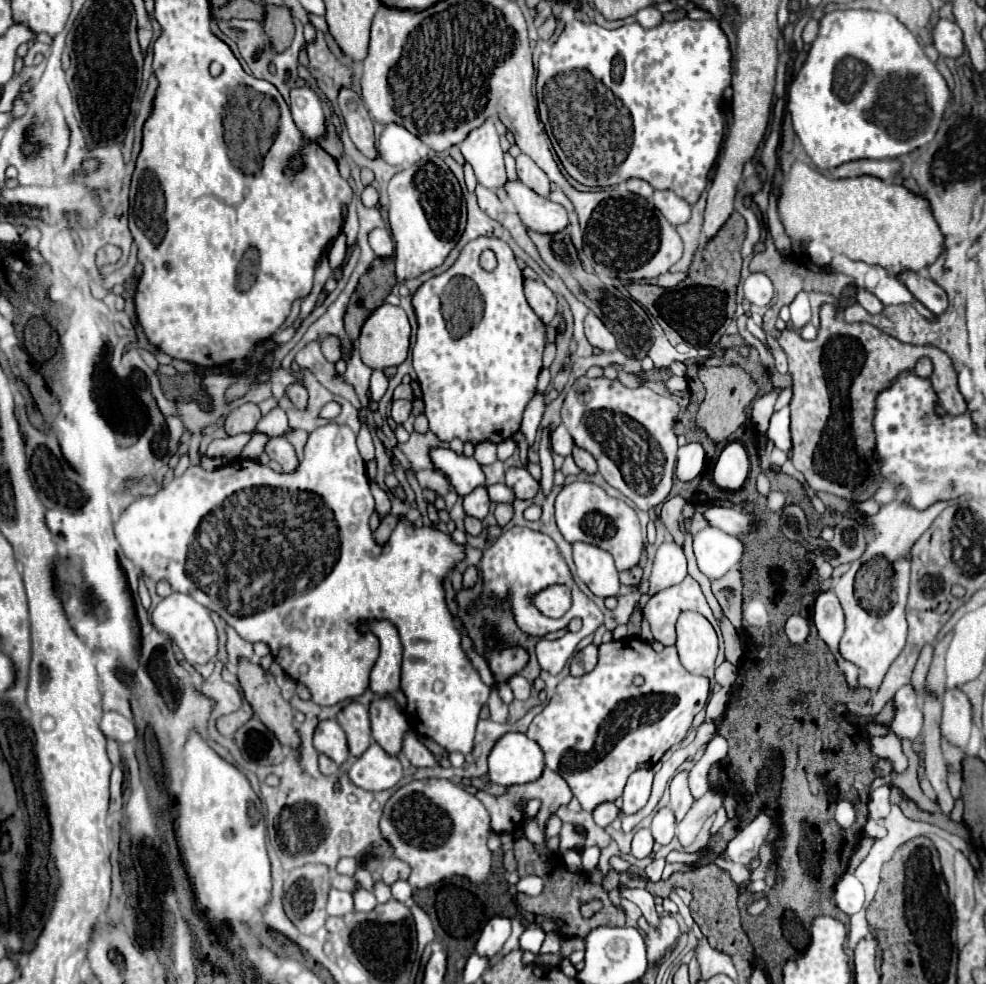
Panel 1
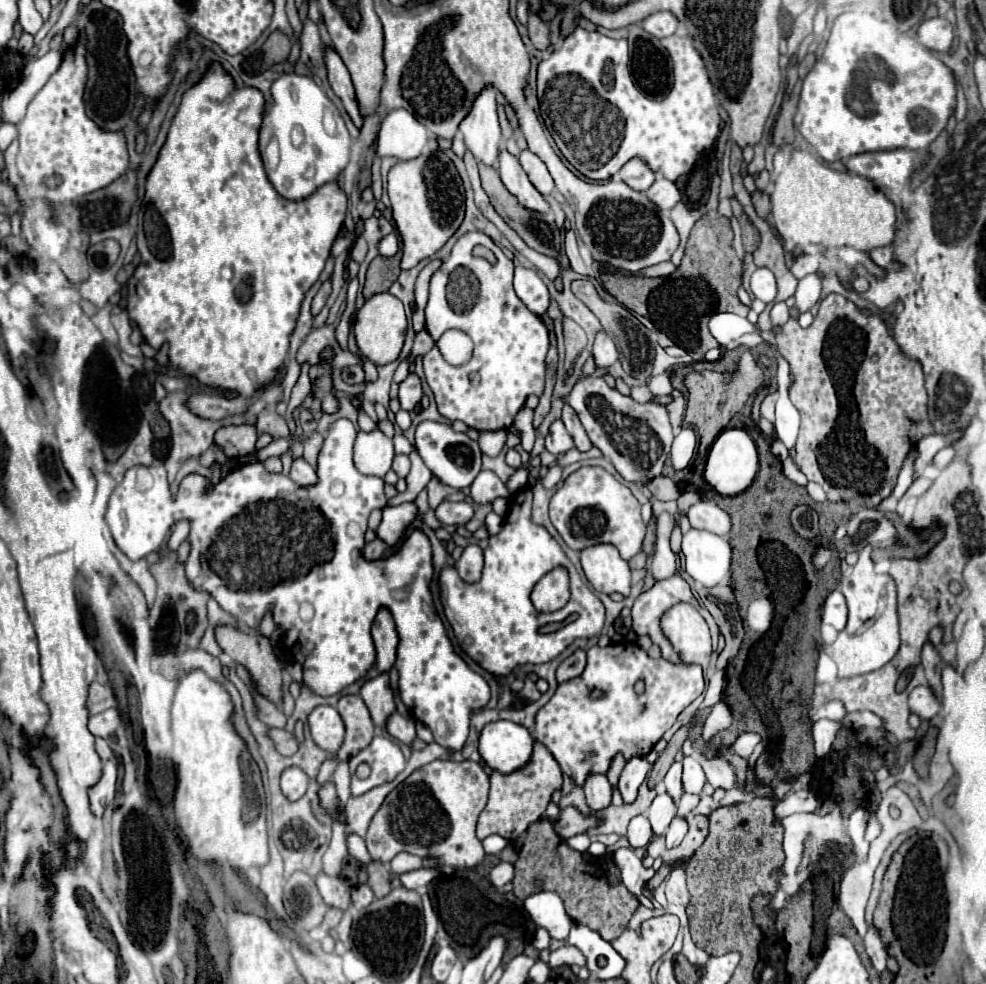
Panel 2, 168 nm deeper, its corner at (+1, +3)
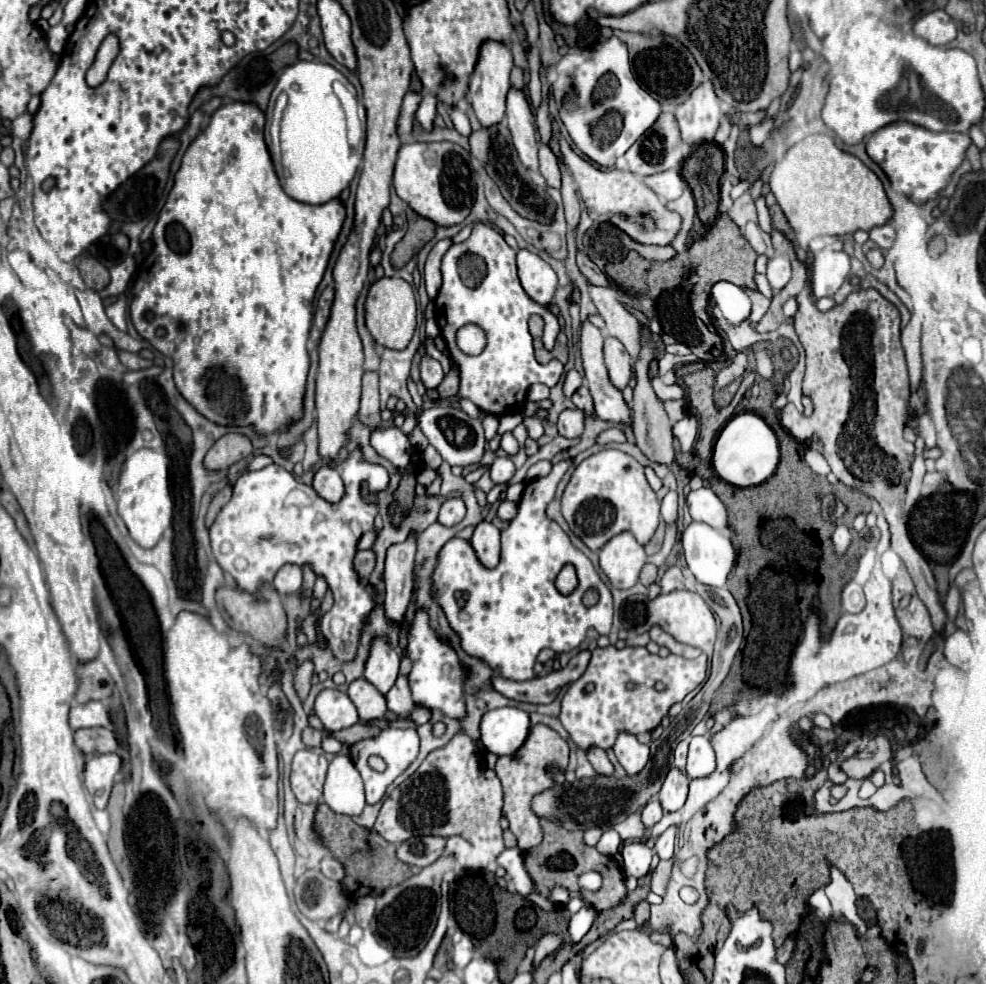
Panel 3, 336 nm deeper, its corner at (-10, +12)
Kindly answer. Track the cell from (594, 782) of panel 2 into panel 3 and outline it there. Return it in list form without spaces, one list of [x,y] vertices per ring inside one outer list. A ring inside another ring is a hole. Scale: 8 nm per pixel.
[[[591,745],[591,747],[587,749],[587,759],[589,759],[589,763],[593,765],[593,769],[595,769],[597,773],[615,773],[615,769],[613,769],[613,765],[611,765],[605,749]]]

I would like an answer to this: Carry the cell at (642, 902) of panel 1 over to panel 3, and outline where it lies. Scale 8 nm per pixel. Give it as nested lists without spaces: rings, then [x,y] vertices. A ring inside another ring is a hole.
[[[627,841],[621,849],[623,855],[623,873],[633,877],[643,877],[649,871],[649,863],[653,857],[653,851],[641,843],[641,841]]]

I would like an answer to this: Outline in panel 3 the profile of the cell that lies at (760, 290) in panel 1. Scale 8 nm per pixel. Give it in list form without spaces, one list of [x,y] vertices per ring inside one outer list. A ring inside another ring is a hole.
[[[775,255],[767,265],[767,279],[775,291],[781,291],[791,279],[791,261],[787,255]]]

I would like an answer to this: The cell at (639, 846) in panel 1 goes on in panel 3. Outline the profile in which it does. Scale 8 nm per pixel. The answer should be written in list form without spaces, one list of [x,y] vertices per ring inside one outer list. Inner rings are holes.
[[[651,799],[651,801],[643,807],[641,817],[643,817],[643,823],[645,823],[647,827],[653,827],[653,825],[663,817],[663,807],[661,807],[661,803],[659,803],[657,799]]]

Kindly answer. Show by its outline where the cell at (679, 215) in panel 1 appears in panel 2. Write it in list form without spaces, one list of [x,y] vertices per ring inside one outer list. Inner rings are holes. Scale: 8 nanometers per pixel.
[[[654,172],[654,184],[650,186],[650,190],[646,192],[646,196],[662,210],[672,210],[680,200],[682,200],[682,194],[677,188],[674,182],[666,180],[663,176],[660,176]]]

